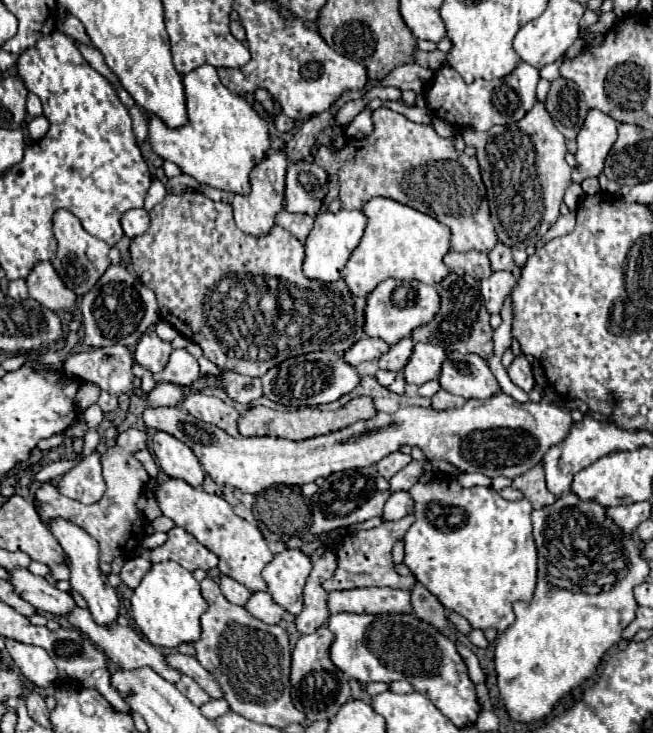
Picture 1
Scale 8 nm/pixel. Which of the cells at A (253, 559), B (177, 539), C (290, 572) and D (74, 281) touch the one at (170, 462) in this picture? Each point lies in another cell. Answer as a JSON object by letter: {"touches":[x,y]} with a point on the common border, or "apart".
{"A":{"touches":[185,481]},"B":"apart","C":"apart","D":"apart"}

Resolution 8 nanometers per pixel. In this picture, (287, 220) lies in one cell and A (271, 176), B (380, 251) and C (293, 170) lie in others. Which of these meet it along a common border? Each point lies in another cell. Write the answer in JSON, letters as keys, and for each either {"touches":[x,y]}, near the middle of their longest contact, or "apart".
{"A":{"touches":[276,215]},"B":"apart","C":{"touches":[298,213]}}

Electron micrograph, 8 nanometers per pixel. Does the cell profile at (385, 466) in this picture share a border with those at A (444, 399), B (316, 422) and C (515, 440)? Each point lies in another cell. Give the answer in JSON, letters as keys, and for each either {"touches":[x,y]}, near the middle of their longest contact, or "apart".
{"A":"apart","B":"apart","C":{"touches":[386,456]}}

